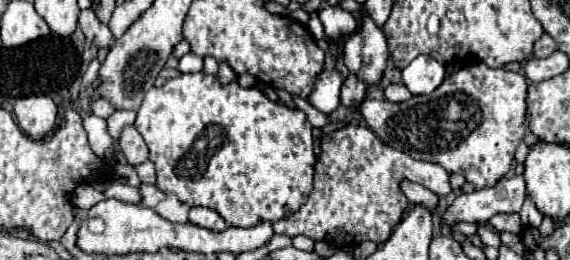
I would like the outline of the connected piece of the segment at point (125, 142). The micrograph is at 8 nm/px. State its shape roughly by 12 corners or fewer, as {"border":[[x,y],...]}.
{"border":[[134,126],[120,134],[120,148],[132,166],[148,160],[148,146]]}

